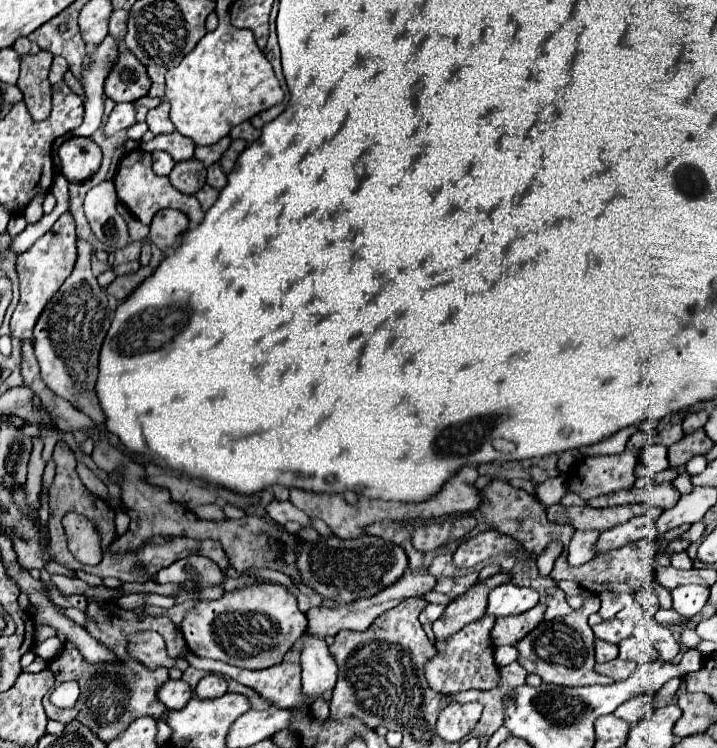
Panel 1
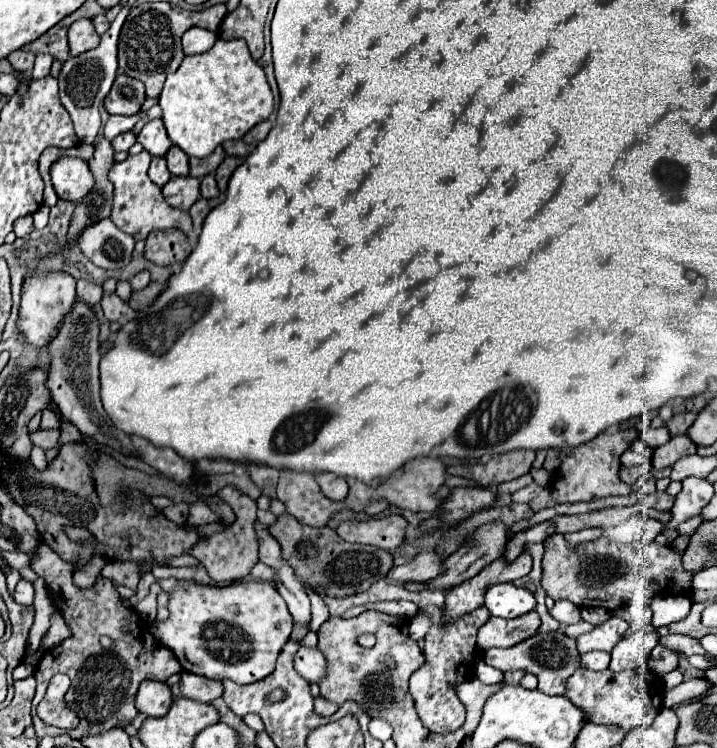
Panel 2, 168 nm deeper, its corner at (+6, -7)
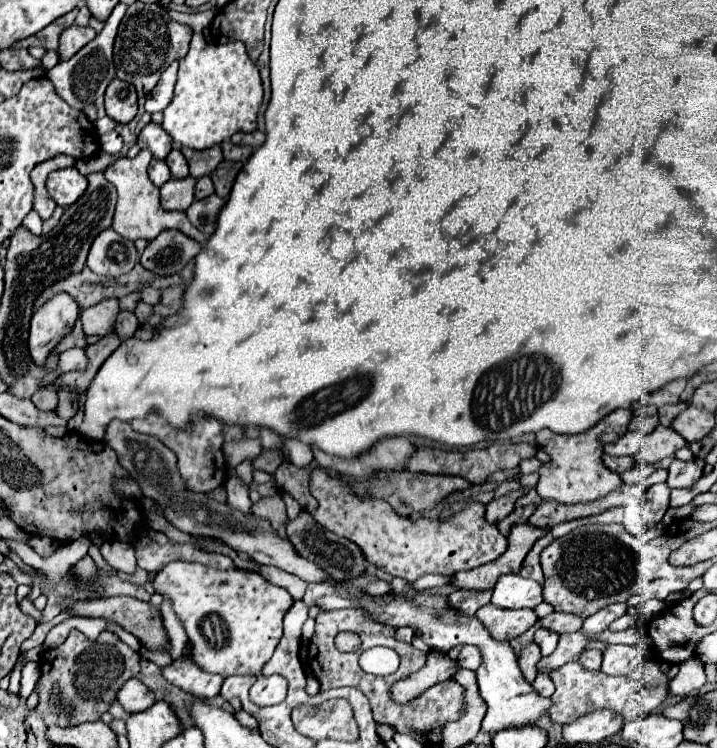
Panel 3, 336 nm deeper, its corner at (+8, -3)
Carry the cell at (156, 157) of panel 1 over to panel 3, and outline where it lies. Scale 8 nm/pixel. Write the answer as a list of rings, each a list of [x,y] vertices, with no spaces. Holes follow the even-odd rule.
[[[152,158],[150,166],[148,166],[148,176],[150,176],[150,180],[160,188],[162,184],[166,184],[166,182],[170,180],[170,168],[166,166],[164,160]]]

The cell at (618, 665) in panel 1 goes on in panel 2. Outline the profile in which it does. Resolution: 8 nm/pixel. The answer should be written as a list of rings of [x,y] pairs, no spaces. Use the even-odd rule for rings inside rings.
[[[578,668],[566,682],[566,698],[578,706],[588,722],[594,724],[616,724],[624,728],[626,732],[636,728],[636,726],[650,726],[654,718],[658,716],[664,696],[664,686],[660,680],[660,694],[651,693],[650,682],[646,674],[640,674],[636,670],[626,670],[626,672],[590,672],[586,668]]]

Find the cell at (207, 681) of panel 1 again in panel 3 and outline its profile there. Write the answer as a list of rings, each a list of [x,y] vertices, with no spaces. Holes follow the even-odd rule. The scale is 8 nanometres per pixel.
[[[188,656],[174,660],[172,666],[162,670],[162,674],[170,684],[194,694],[200,700],[214,698],[220,692],[220,686],[224,682],[224,678],[218,674],[200,672],[200,668]]]

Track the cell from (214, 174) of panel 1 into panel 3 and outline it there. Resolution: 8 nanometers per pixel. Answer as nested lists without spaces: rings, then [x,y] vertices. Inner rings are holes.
[[[204,176],[204,178],[200,178],[196,182],[196,198],[202,200],[202,198],[206,198],[210,194],[214,194],[214,184],[212,184],[212,180],[208,176]]]

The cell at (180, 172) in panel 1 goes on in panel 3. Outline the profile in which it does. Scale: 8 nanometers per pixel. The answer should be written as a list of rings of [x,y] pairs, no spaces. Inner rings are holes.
[[[186,176],[184,180],[170,178],[160,188],[160,204],[164,210],[186,210],[194,202],[194,184],[192,176]]]

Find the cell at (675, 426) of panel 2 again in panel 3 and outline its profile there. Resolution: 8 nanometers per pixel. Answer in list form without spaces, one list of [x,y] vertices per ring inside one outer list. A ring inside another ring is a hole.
[[[678,402],[678,404],[674,404],[674,406],[662,406],[662,408],[658,408],[660,424],[670,426],[670,424],[672,424],[672,420],[674,420],[674,416],[676,416],[676,414],[680,414],[680,412],[684,412],[684,408],[686,408],[686,406],[688,406],[686,402]]]

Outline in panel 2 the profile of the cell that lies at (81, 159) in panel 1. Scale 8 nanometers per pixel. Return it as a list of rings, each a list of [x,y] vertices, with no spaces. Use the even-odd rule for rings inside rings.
[[[62,158],[52,168],[52,184],[62,200],[80,202],[94,186],[88,162],[78,158]]]

